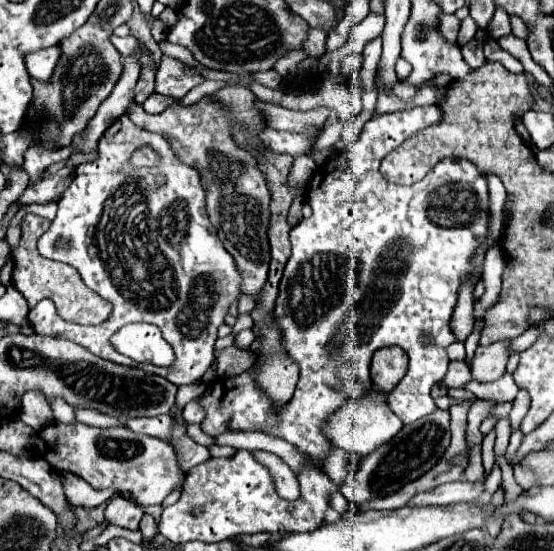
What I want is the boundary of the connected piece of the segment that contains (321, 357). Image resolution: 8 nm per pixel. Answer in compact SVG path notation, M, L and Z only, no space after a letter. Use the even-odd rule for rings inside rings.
M415 108L373 116L365 122L361 138L347 152L341 152L339 158L331 158L315 170L305 196L305 202L313 213L307 220L301 220L289 234L293 252L285 266L273 312L283 330L285 350L301 368L295 396L281 410L281 416L273 416L271 404L265 404L265 396L255 388L255 372L243 372L219 380L209 396L203 398L207 418L201 426L207 434L221 434L225 430L259 430L279 436L297 446L303 454L319 460L331 450L331 444L321 434L325 418L343 406L347 398L371 392L369 364L375 350L385 346L401 346L409 354L405 378L387 394L389 408L401 416L403 424L411 424L435 410L429 392L433 384L441 382L447 374L447 346L456 341L449 320L457 304L457 292L461 280L475 274L473 256L485 244L485 236L489 234L489 190L487 178L465 158L439 160L421 182L411 186L387 182L379 172L381 160L417 130L419 110ZM421 336L429 336L433 344L423 344ZM213 392L221 394L221 402L213 402ZM337 394L343 394L345 400L335 400Z

